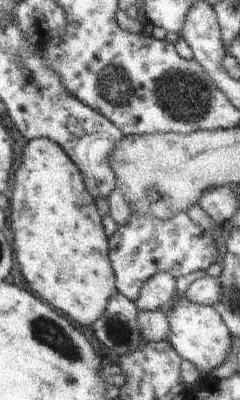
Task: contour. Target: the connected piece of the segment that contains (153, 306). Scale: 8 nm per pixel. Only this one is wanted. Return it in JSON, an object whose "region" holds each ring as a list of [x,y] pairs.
{"region":[[[157,272],[145,280],[134,304],[138,310],[159,310],[175,291],[175,279],[170,273]]]}

